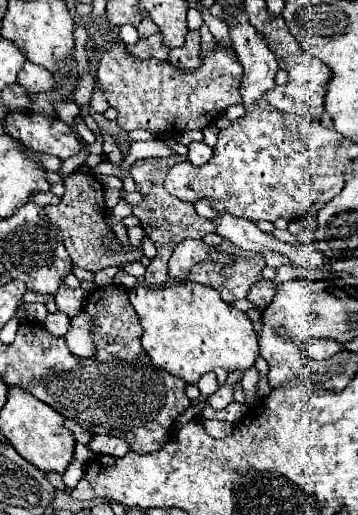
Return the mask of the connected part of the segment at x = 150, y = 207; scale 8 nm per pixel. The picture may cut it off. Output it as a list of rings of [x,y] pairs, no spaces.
[[[178,154],[168,156],[168,158],[154,158],[154,160],[136,160],[130,168],[130,174],[136,182],[136,192],[140,192],[144,196],[144,200],[132,208],[132,214],[140,220],[140,226],[144,230],[144,236],[150,238],[156,244],[156,258],[152,260],[152,264],[146,268],[144,274],[144,284],[152,286],[152,288],[160,288],[166,284],[166,270],[168,270],[168,258],[172,248],[184,240],[184,238],[204,238],[208,232],[216,232],[216,222],[206,220],[202,216],[196,214],[194,206],[188,202],[180,202],[176,196],[168,194],[168,190],[164,188],[164,180],[168,170],[180,162],[182,158]]]

